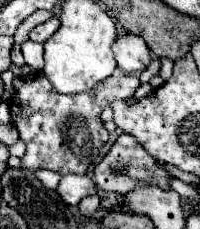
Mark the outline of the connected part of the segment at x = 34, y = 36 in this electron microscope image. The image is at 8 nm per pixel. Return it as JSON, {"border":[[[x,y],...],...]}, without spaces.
{"border":[[[51,17],[49,21],[45,21],[45,23],[41,23],[41,25],[37,25],[31,33],[29,33],[29,39],[31,41],[35,41],[35,43],[45,43],[57,29],[59,29],[59,25],[61,25],[61,21],[57,19],[57,17]]]}

